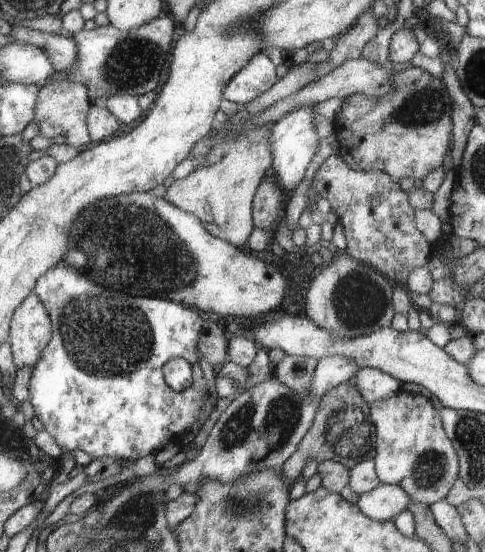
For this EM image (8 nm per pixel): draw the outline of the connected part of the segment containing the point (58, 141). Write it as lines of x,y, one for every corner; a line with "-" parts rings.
68,79
41,84
33,108
33,122
38,125
38,135
49,137
56,145
70,145
78,151
88,149
92,142
86,117
91,105
91,98
84,85

